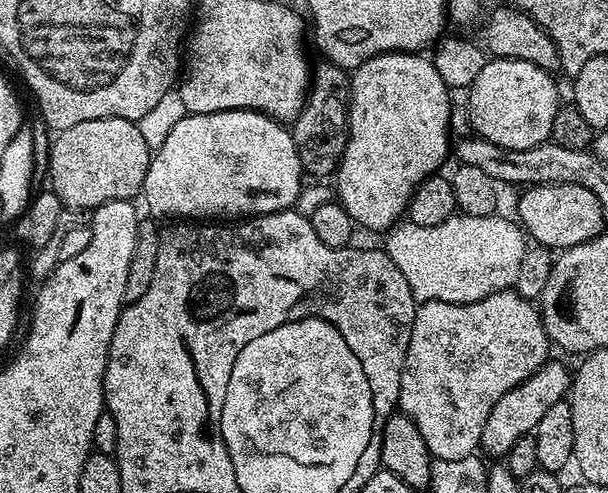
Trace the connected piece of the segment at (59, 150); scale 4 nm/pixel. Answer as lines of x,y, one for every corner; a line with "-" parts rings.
104,118
80,122
51,141
48,182
63,207
88,212
104,202
135,199
141,193
151,155
135,121

